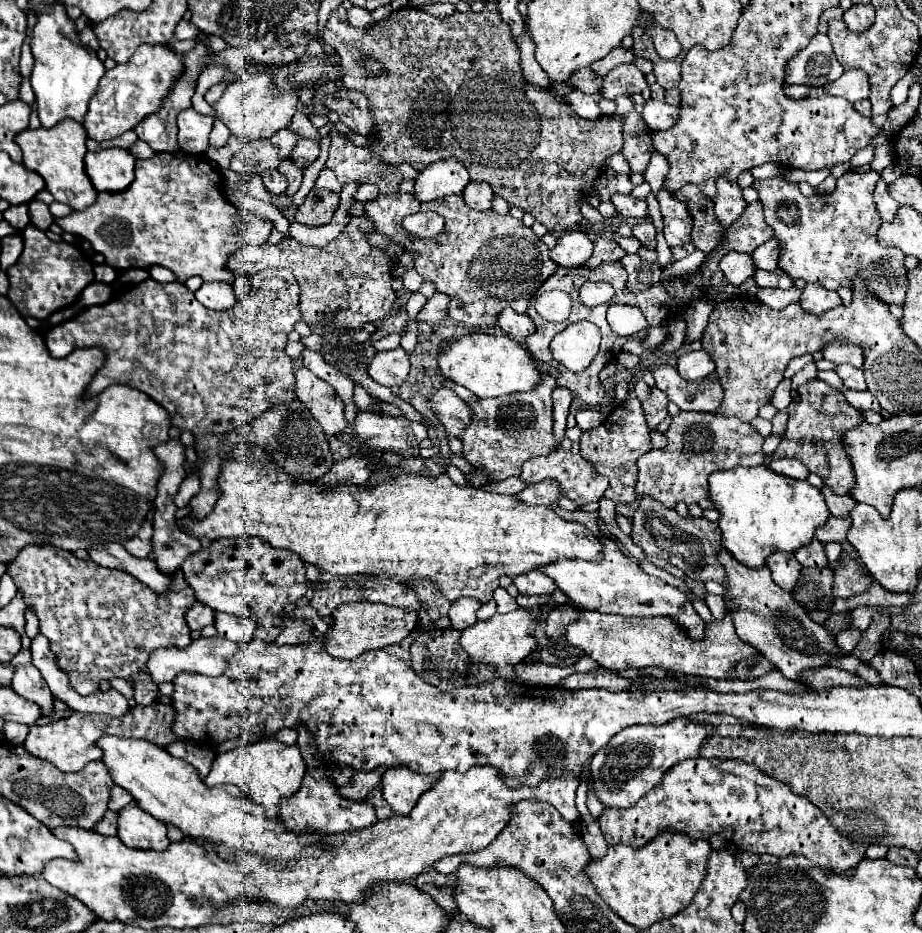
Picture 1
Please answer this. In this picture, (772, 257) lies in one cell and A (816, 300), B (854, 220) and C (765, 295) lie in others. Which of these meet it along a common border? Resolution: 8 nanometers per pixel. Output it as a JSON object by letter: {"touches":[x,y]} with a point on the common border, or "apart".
{"A":"apart","B":{"touches":[779,251]},"C":"apart"}

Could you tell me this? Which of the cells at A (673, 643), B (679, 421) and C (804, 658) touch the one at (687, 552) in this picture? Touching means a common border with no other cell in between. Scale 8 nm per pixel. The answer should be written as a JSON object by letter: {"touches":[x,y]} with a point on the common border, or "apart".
{"A":"apart","B":{"touches":[652,497]},"C":{"touches":[721,565]}}

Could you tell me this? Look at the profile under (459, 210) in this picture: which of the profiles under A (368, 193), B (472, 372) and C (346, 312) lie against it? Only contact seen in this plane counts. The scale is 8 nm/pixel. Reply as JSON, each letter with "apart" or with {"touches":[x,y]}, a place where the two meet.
{"A":{"touches":[373,199]},"B":{"touches":[482,329]},"C":{"touches":[371,222]}}

